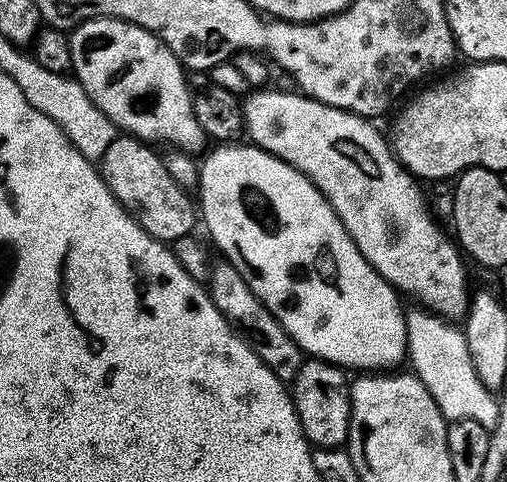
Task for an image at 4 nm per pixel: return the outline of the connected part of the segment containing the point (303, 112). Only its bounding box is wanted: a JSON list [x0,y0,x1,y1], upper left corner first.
[242,88,472,320]

